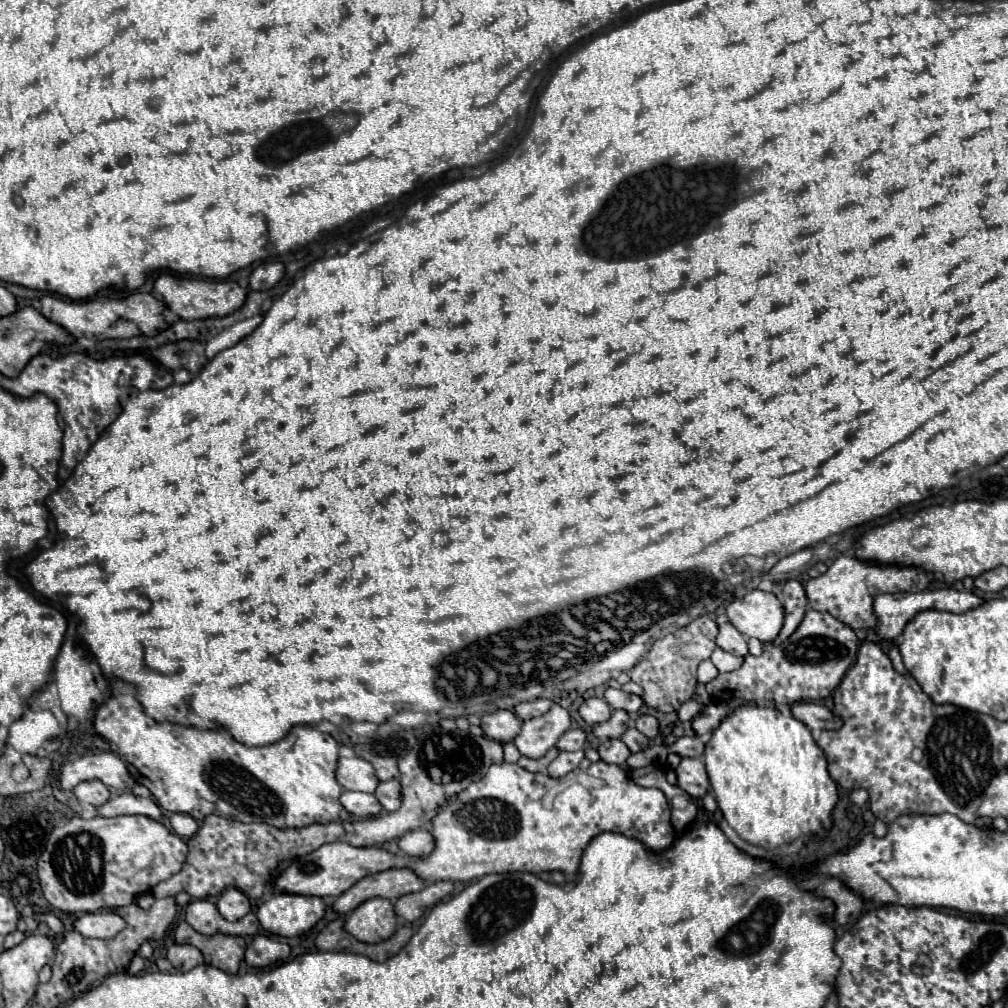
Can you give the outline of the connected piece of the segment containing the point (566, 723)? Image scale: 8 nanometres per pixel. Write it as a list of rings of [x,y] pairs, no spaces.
[[[552,705],[542,717],[524,721],[520,735],[514,739],[514,745],[524,757],[540,759],[550,747],[558,743],[564,731],[570,729],[570,715],[564,707]]]

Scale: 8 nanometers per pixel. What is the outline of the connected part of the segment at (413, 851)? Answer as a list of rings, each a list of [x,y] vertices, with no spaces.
[[[426,829],[422,831],[410,831],[406,833],[400,841],[398,841],[398,847],[410,855],[410,857],[428,857],[434,849],[436,849],[436,841],[434,841],[434,835]]]

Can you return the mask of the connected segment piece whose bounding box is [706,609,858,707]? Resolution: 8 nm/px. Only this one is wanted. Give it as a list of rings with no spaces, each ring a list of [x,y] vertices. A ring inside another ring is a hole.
[[[806,611],[800,627],[780,645],[764,645],[764,655],[746,655],[744,665],[730,673],[720,673],[706,687],[716,701],[748,701],[756,705],[792,705],[796,701],[824,701],[842,681],[858,651],[856,633],[830,613]]]

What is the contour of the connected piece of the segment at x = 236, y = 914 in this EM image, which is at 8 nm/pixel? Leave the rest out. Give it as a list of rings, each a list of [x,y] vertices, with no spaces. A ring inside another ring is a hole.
[[[226,889],[220,899],[218,899],[218,911],[224,919],[228,921],[238,921],[240,917],[244,917],[250,911],[250,901],[248,897],[238,891],[238,889]]]

